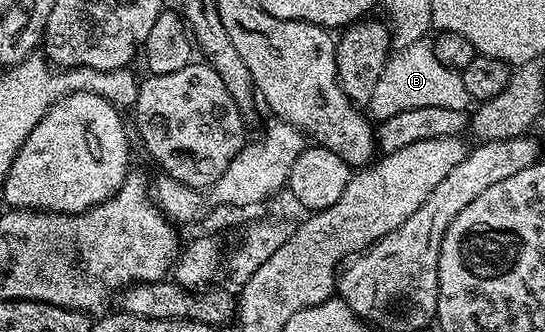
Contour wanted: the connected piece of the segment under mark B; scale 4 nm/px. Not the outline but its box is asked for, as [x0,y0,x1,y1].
[368,39,470,122]

